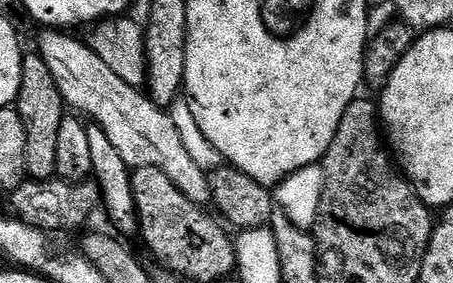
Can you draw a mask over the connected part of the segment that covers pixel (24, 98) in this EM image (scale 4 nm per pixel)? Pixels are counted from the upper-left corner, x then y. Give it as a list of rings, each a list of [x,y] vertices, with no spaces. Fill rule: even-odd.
[[[31,51],[23,58],[22,82],[17,108],[25,123],[25,167],[33,181],[51,181],[57,167],[57,131],[65,115],[65,102],[49,63],[38,52]]]

